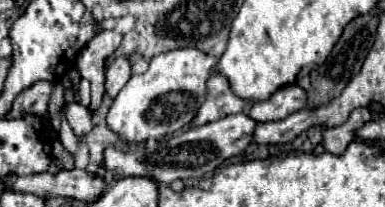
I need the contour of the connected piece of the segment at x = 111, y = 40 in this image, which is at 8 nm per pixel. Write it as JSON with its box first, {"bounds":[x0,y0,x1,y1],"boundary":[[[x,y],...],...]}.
{"bounds":[77,29,121,111],"boundary":[[[99,29],[95,37],[81,49],[77,59],[77,69],[83,79],[91,81],[91,105],[89,111],[97,111],[103,99],[103,83],[105,83],[105,61],[121,43],[121,33],[117,31],[103,31]]]}

